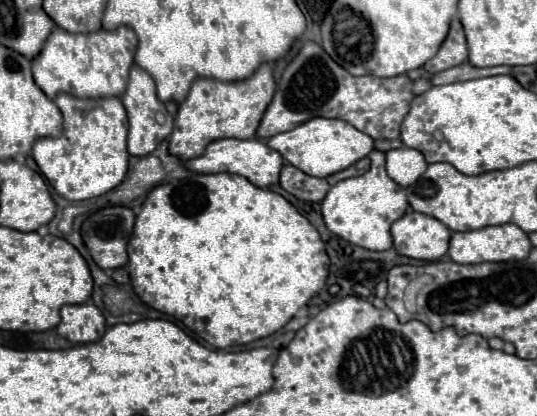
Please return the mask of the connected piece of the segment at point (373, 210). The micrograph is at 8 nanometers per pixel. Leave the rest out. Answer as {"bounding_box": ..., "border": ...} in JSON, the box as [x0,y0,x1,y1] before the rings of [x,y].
{"bounding_box":[322,150,408,250],"border":[[[374,150],[370,154],[370,160],[372,166],[366,174],[340,180],[330,188],[330,192],[322,200],[322,216],[328,230],[344,238],[346,242],[368,250],[388,250],[392,248],[390,226],[406,214],[408,200],[406,190],[386,174],[386,154]]]}

